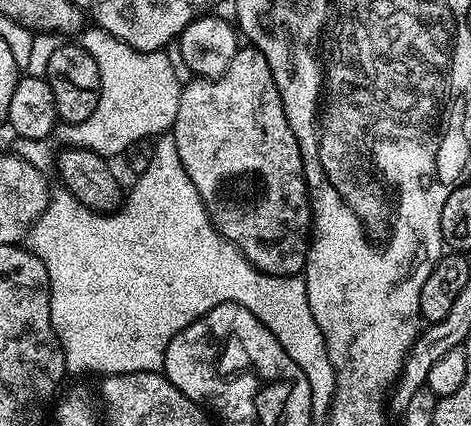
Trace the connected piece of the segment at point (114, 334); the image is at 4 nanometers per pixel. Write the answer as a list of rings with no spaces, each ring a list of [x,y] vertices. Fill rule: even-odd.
[[[96,27],[86,28],[80,34],[79,44],[88,51],[91,59],[95,59],[95,63],[99,67],[101,72],[101,94],[95,111],[91,111],[91,115],[87,119],[83,119],[77,125],[68,126],[68,144],[79,149],[90,149],[102,155],[110,155],[109,153],[119,153],[121,155],[126,152],[127,143],[152,138],[152,133],[161,133],[164,129],[165,134],[158,141],[154,140],[152,142],[150,163],[148,163],[147,169],[142,174],[135,177],[134,185],[127,189],[123,197],[123,207],[108,215],[93,213],[87,207],[83,207],[83,203],[75,200],[70,193],[58,191],[57,194],[55,192],[52,194],[47,208],[27,230],[28,248],[41,260],[43,267],[47,267],[47,275],[49,276],[49,314],[51,315],[51,323],[57,336],[57,342],[61,344],[61,350],[65,353],[66,370],[73,372],[74,369],[77,373],[89,371],[91,373],[101,373],[100,375],[160,373],[165,367],[165,348],[171,343],[171,339],[175,334],[183,331],[183,327],[187,327],[192,321],[199,320],[204,313],[209,309],[214,309],[216,305],[222,305],[224,301],[233,301],[236,305],[247,307],[247,311],[251,311],[251,315],[255,315],[255,319],[259,319],[259,323],[263,323],[263,327],[267,327],[267,331],[271,331],[271,335],[275,335],[275,339],[279,339],[279,347],[283,347],[283,351],[287,351],[287,355],[291,355],[291,359],[295,359],[295,364],[299,366],[299,371],[303,371],[303,375],[307,375],[307,383],[314,395],[321,395],[321,393],[332,395],[337,386],[337,372],[331,367],[331,359],[327,355],[323,331],[319,331],[319,323],[315,323],[315,315],[311,315],[311,303],[307,303],[307,287],[305,286],[304,276],[276,277],[270,273],[261,273],[254,265],[249,264],[249,261],[246,260],[242,253],[222,233],[217,232],[217,228],[209,221],[209,213],[205,209],[205,204],[201,202],[199,191],[195,191],[195,183],[191,183],[191,179],[183,167],[183,159],[179,159],[179,147],[175,147],[175,139],[172,132],[169,132],[173,128],[175,115],[179,111],[179,99],[181,98],[183,87],[175,79],[174,69],[171,67],[170,60],[165,52],[159,49],[150,53],[139,51],[135,47],[115,39],[115,35],[111,35],[106,29],[98,29]]]

